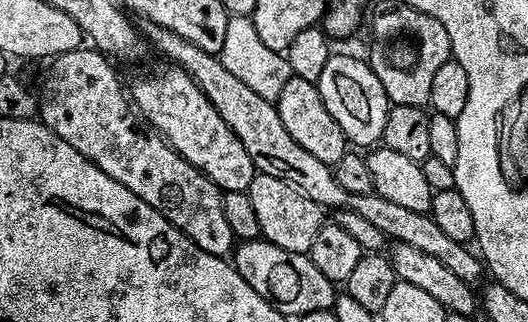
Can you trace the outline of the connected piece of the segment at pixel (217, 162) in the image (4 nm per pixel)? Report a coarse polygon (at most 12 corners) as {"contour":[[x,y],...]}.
{"contour":[[179,66],[132,90],[141,117],[224,192],[252,158]]}

